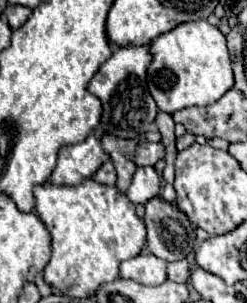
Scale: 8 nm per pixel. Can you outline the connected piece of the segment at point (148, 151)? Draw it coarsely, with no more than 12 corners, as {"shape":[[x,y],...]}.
{"shape":[[142,141],[136,165],[154,165],[164,159],[162,143]]}

